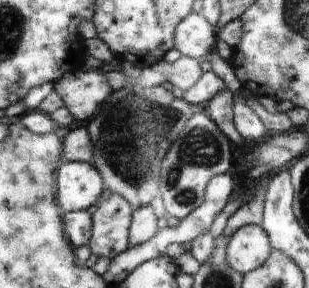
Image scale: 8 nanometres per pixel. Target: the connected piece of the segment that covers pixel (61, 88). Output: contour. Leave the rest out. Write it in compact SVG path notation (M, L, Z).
M78 69L76 73L66 73L66 77L56 83L54 89L74 119L88 121L94 115L94 109L98 109L112 93L105 69L88 72Z

